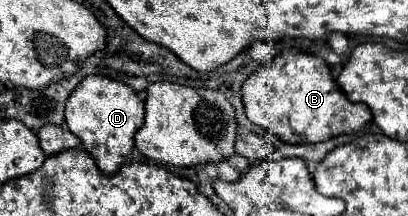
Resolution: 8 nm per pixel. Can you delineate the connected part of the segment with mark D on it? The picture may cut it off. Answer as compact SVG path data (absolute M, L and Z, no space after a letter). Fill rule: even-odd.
M99 74L87 76L79 84L79 88L69 96L65 108L65 122L69 130L83 142L87 152L93 156L95 164L107 174L113 174L115 168L129 160L129 154L135 144L133 136L143 126L143 116L143 100L133 88L119 80L111 80Z

